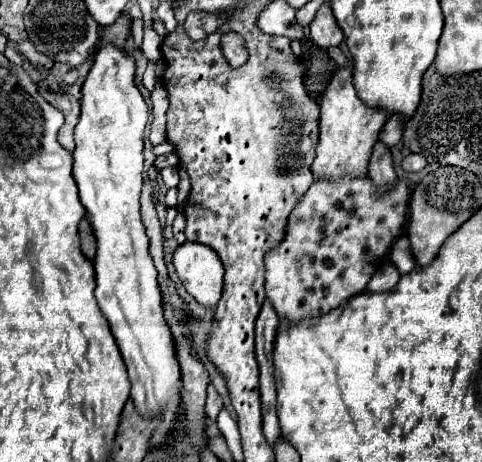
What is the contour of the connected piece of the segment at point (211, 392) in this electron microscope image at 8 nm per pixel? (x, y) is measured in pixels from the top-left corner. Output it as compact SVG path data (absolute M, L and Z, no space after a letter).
M209 384L209 388L207 388L207 406L205 406L205 410L207 410L207 414L211 416L213 422L217 420L217 414L221 412L221 408L223 408L223 400L221 400L221 396L217 394L217 390L213 388L213 384Z

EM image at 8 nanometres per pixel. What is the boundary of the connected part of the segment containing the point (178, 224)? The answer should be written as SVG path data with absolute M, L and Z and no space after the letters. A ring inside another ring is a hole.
M179 212L179 214L175 216L175 220L173 220L173 234L175 234L175 238L177 238L177 242L179 242L179 244L183 244L183 242L187 240L183 230L185 230L185 214L181 214L181 212Z

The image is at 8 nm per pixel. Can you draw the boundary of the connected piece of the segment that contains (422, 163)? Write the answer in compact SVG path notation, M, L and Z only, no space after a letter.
M409 154L409 156L405 156L405 158L401 160L401 168L403 168L405 172L419 172L419 170L423 170L425 166L427 166L425 156Z

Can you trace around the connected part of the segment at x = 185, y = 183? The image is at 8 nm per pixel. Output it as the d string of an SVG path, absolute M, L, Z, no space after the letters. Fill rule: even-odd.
M179 166L179 176L181 176L181 182L179 182L177 190L179 190L179 202L181 202L179 210L181 210L181 208L183 208L183 202L185 202L185 198L189 196L191 182L189 182L189 176L187 176L187 172L185 172L185 168L183 168L183 166Z

